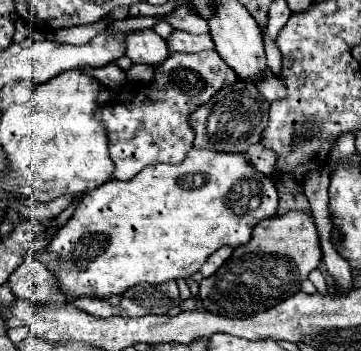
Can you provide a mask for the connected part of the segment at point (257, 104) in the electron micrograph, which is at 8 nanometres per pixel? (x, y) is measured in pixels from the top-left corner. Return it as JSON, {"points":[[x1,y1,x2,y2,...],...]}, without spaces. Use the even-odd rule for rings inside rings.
{"points":[[237,81,231,93,217,93,209,103,201,105,189,119,195,131,195,147,221,153,245,153,249,145,259,143,261,131,269,121,269,103,257,91,255,83]]}

